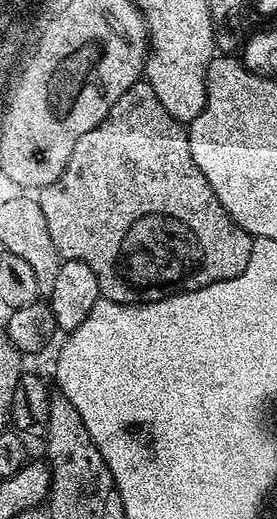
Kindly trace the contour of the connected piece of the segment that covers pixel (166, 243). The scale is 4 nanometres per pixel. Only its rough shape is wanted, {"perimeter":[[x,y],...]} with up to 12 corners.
{"perimeter":[[140,79],[36,199],[99,294],[145,305],[254,238]]}

